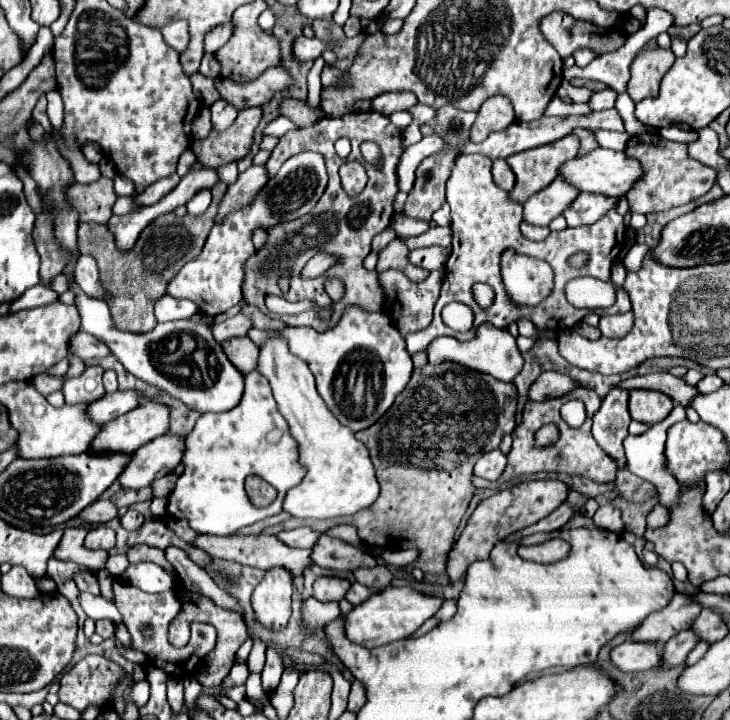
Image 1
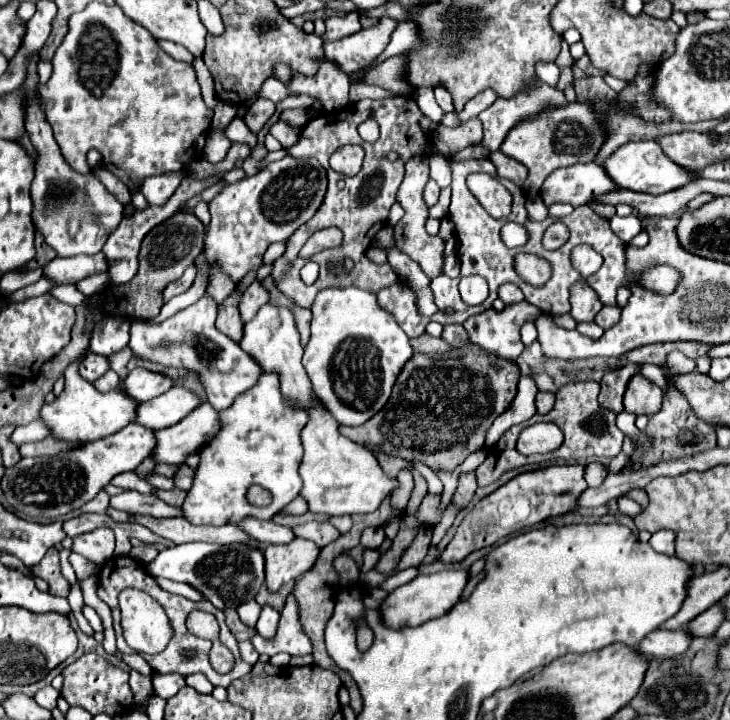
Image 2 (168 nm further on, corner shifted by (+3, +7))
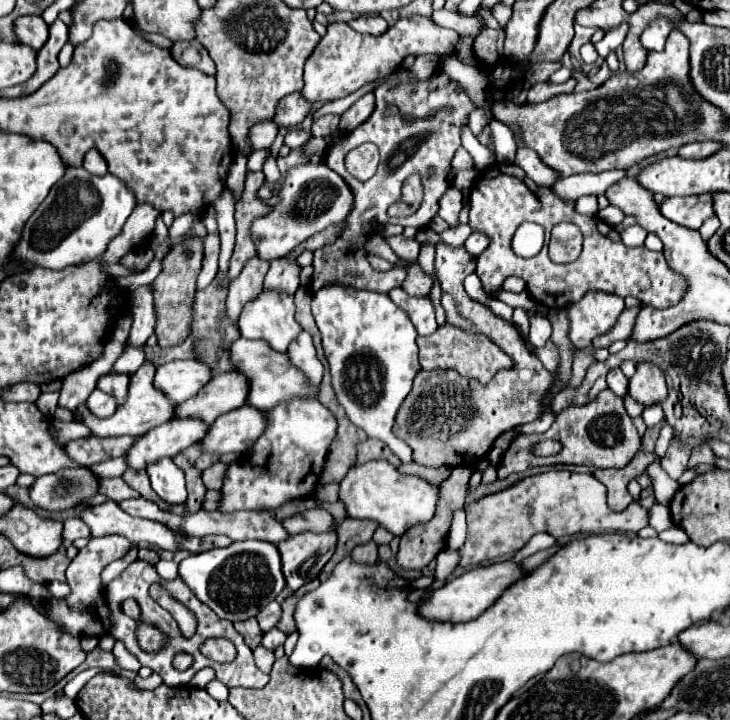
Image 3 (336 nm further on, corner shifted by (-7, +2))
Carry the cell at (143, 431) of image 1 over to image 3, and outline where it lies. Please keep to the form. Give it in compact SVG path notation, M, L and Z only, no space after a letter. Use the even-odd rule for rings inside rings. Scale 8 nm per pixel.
M238 371L220 373L214 375L198 395L176 405L174 417L176 419L198 417L206 425L210 425L218 415L242 407L246 403L246 393L248 393L246 377L242 377Z

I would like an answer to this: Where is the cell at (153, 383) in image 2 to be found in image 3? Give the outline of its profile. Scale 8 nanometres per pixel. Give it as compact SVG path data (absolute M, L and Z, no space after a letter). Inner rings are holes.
M194 359L170 361L156 369L154 387L172 403L182 403L194 397L210 381L210 369Z

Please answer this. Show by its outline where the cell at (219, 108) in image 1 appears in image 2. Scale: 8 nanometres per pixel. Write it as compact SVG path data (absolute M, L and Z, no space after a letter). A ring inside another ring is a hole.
M234 118L230 122L230 128L226 128L226 136L232 140L232 142L242 142L242 144L248 144L250 146L250 152L254 150L256 146L256 134L252 134L250 128L246 128L246 122L240 120L240 118Z

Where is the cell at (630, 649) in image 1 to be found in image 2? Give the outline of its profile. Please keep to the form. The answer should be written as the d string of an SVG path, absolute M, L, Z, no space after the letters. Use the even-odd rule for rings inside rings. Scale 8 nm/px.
M658 628L654 632L650 632L638 646L638 652L646 658L674 658L682 652L688 650L692 642L692 636L690 632L686 632L684 628L682 630L664 630L664 628Z

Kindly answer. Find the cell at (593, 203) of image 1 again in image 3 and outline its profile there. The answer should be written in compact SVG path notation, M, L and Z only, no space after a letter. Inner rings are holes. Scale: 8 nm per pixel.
M714 193L692 195L692 197L666 197L660 203L660 213L670 221L684 225L688 229L700 229L702 221L714 215L712 197Z

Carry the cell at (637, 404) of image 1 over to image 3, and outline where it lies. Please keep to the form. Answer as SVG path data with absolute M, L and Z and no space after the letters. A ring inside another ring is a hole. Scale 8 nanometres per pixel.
M638 365L634 377L630 379L630 397L648 407L666 401L666 393L668 387L662 371L656 365Z

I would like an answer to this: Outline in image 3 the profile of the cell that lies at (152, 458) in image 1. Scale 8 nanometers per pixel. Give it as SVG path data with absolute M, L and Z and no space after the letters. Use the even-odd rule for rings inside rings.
M242 405L234 411L220 415L206 431L206 435L198 441L202 453L210 455L224 455L224 453L242 453L262 435L266 427L264 413Z

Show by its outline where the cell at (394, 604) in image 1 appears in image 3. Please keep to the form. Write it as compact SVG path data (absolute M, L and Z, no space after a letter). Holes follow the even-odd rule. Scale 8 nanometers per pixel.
M502 561L488 567L474 567L454 577L452 581L444 583L440 589L434 589L434 593L430 593L430 597L426 597L422 605L418 605L418 613L430 621L448 621L448 623L470 621L480 613L484 613L484 609L488 609L496 601L496 597L502 595L522 575L524 573L512 561Z

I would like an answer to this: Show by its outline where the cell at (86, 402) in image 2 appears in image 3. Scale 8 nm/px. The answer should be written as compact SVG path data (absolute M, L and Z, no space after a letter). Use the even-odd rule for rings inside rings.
M144 363L136 373L130 375L130 387L128 387L128 397L126 397L126 403L120 405L116 409L116 413L108 419L98 419L86 403L82 403L78 409L72 411L74 415L74 421L80 421L84 423L90 433L94 437L120 437L120 435L130 435L130 437L138 437L166 421L172 419L172 413L174 413L174 403L168 401L162 393L158 393L154 387L152 387L152 379L154 379L154 365L150 363Z

